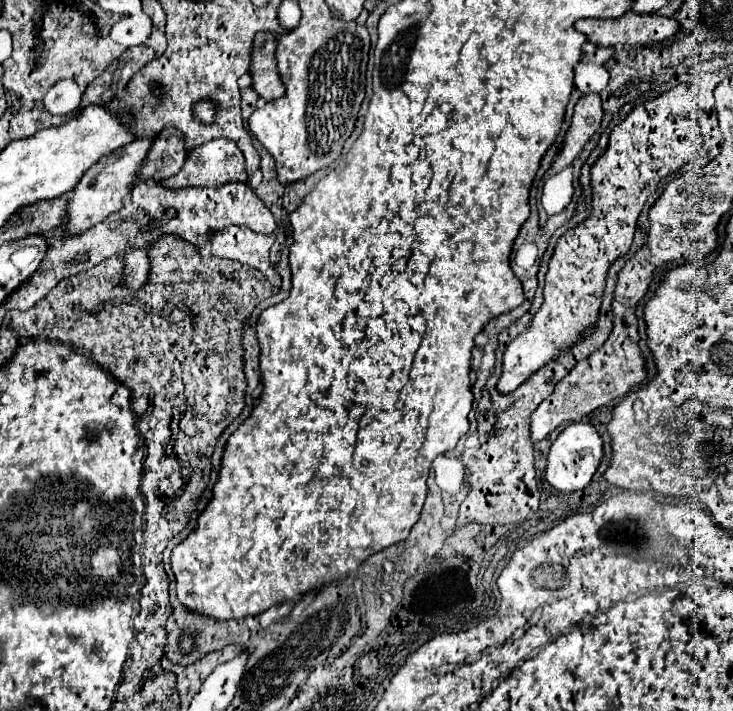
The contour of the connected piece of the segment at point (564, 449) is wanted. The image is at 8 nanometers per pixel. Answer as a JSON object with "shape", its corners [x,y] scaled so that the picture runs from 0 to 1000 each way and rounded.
{"shape":[[[778,595],[750,629],[745,674],[761,691],[797,688],[805,682],[808,668],[813,665],[821,643],[824,643],[824,632],[821,632],[821,615],[816,612],[816,606],[805,595]]]}

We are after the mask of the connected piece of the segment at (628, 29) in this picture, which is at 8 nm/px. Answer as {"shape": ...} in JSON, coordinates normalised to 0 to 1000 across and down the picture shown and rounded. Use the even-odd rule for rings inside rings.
{"shape":[[[854,18],[843,27],[791,27],[786,32],[786,41],[794,44],[802,58],[808,58],[816,66],[849,66],[849,63],[862,63],[862,66],[881,66],[881,63],[898,63],[920,52],[928,41],[925,30],[917,24],[903,24],[895,18],[887,21],[873,21],[873,18]]]}

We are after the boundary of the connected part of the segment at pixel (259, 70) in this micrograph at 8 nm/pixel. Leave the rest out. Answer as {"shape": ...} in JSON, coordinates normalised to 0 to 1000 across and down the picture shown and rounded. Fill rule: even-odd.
{"shape":[[[352,46],[347,55],[341,94],[341,103],[347,108],[344,125],[360,142],[374,142],[377,136],[385,136],[390,128],[382,103],[377,100],[377,60],[379,60],[377,46]]]}

